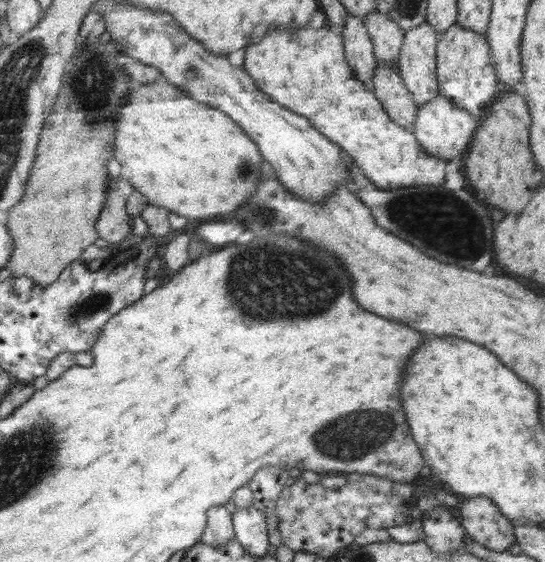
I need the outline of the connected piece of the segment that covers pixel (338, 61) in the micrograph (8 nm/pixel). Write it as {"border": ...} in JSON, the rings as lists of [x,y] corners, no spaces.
{"border":[[[299,27],[299,29],[275,29],[269,31],[263,41],[246,47],[243,68],[255,80],[257,88],[291,111],[309,119],[323,135],[340,145],[354,165],[377,187],[384,190],[397,190],[413,186],[441,186],[447,177],[449,162],[433,157],[418,142],[413,131],[407,131],[395,123],[379,102],[374,91],[354,76],[354,70],[347,62],[344,38],[341,32],[331,27],[320,29]]]}

